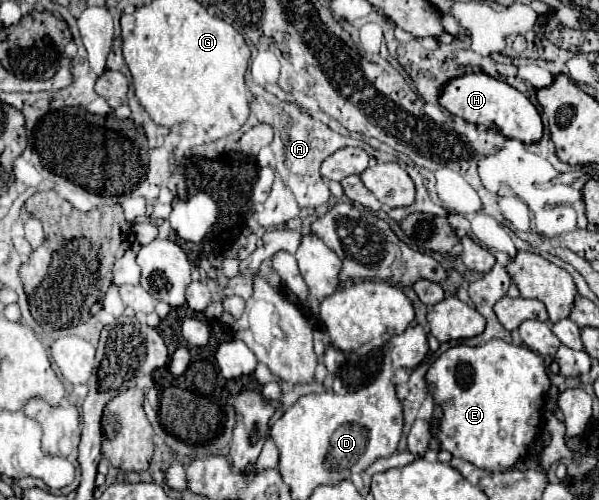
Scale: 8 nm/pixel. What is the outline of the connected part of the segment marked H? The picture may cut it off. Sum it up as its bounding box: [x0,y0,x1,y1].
[439,73,543,145]

